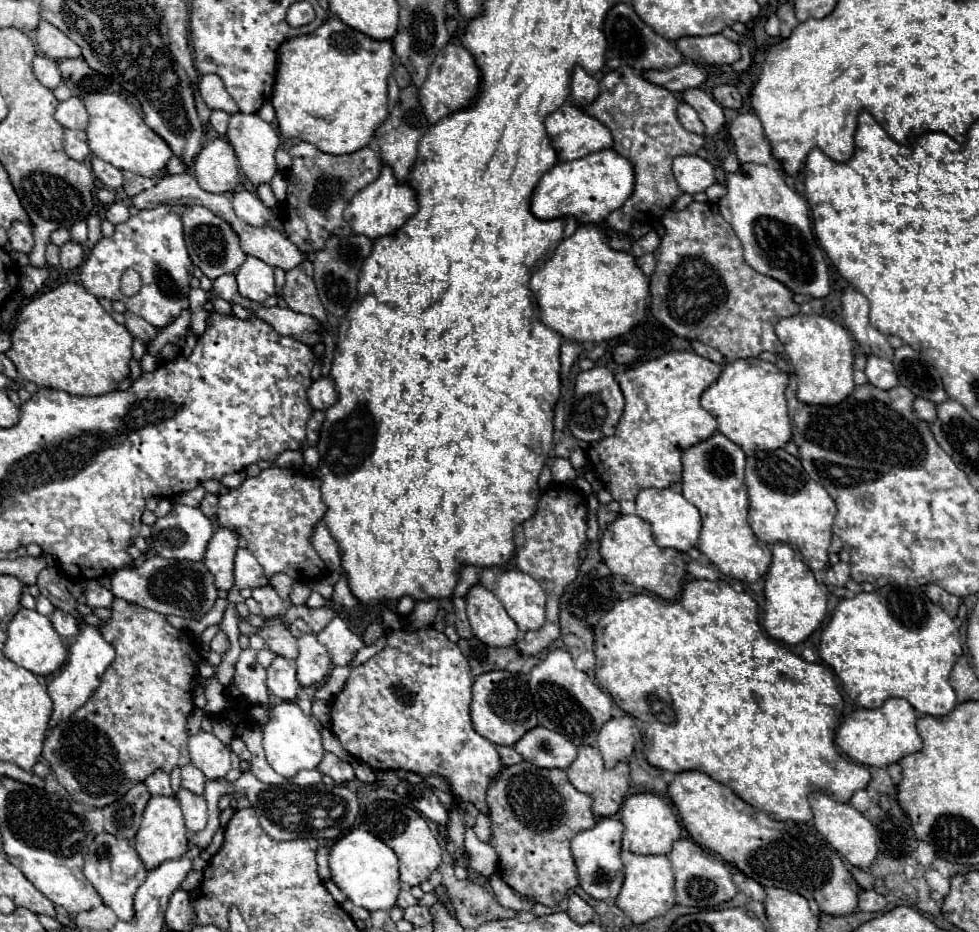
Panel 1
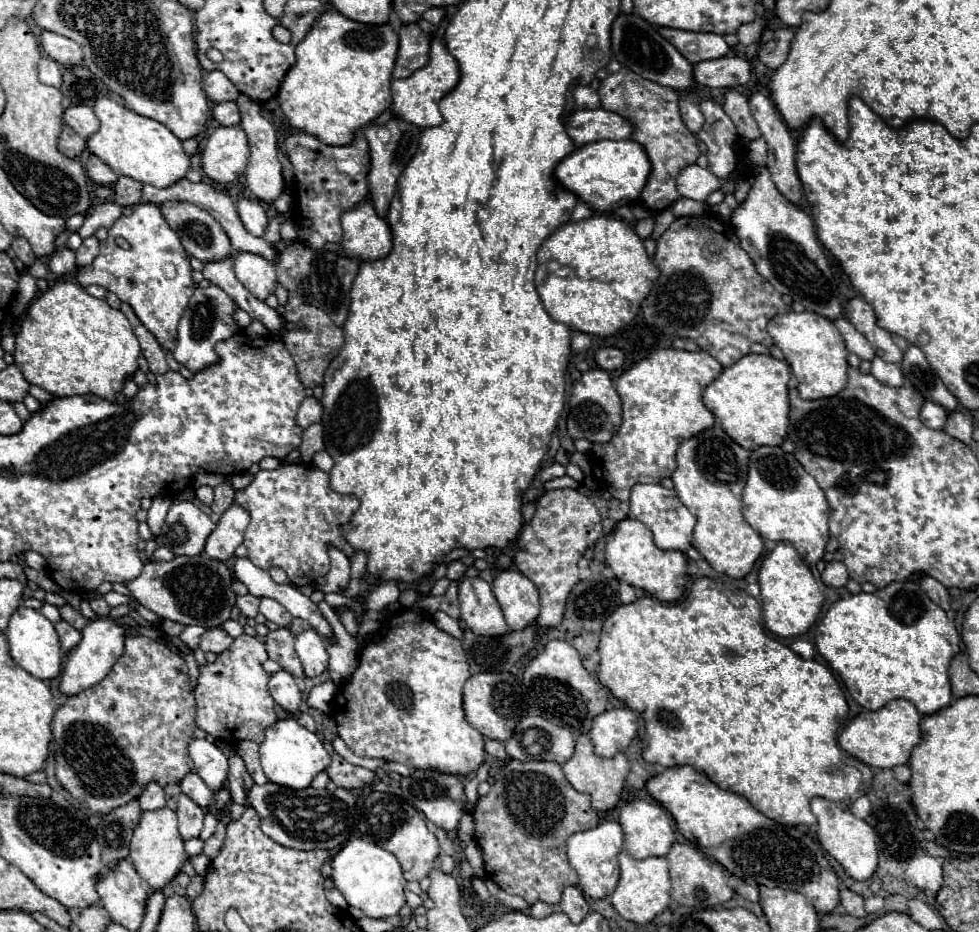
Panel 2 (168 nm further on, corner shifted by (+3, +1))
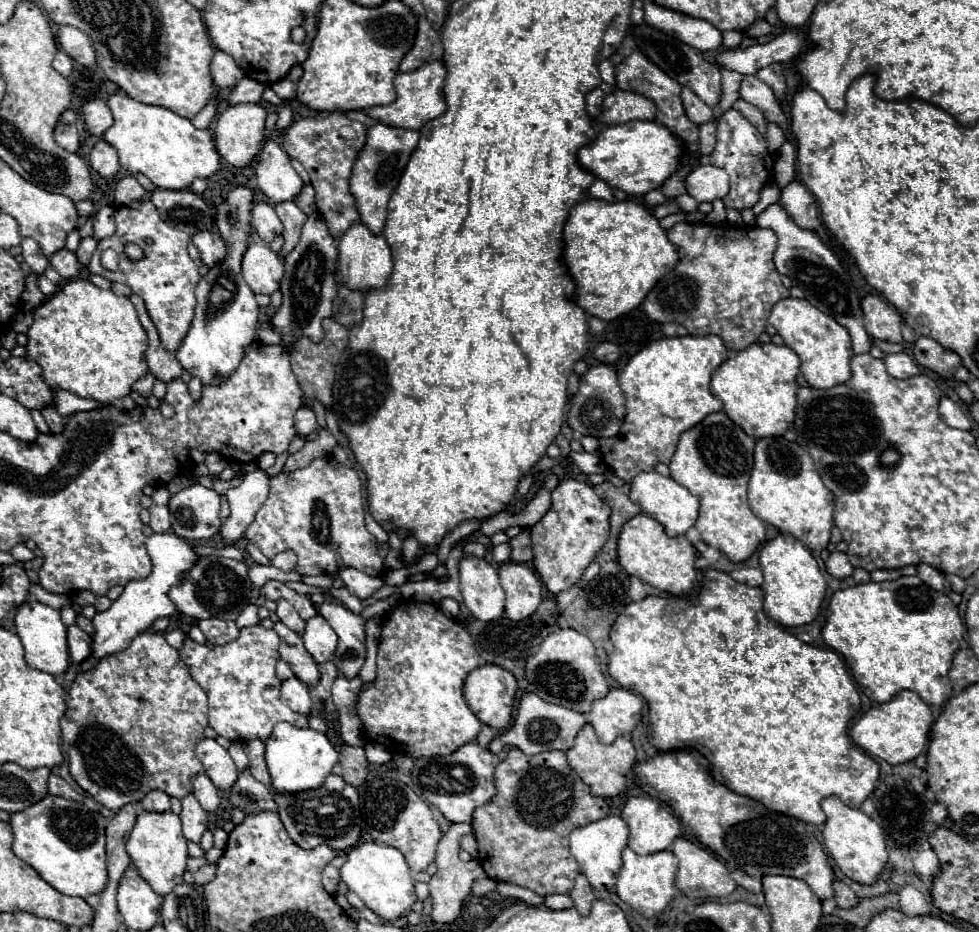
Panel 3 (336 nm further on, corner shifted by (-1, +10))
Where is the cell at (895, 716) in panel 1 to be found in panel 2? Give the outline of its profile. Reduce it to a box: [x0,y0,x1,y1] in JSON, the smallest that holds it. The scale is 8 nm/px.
[839,699,923,769]

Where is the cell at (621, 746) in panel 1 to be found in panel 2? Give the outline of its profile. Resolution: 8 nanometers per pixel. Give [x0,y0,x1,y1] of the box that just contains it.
[589,709,639,757]

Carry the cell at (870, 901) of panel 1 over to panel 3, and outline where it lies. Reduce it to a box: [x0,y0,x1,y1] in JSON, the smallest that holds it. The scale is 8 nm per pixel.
[833,880,859,908]

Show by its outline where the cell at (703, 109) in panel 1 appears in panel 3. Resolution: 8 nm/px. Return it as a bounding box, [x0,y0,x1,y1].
[711,108,773,208]

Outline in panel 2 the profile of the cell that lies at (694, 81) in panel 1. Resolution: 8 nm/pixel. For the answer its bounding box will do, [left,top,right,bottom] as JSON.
[695,55,751,87]

